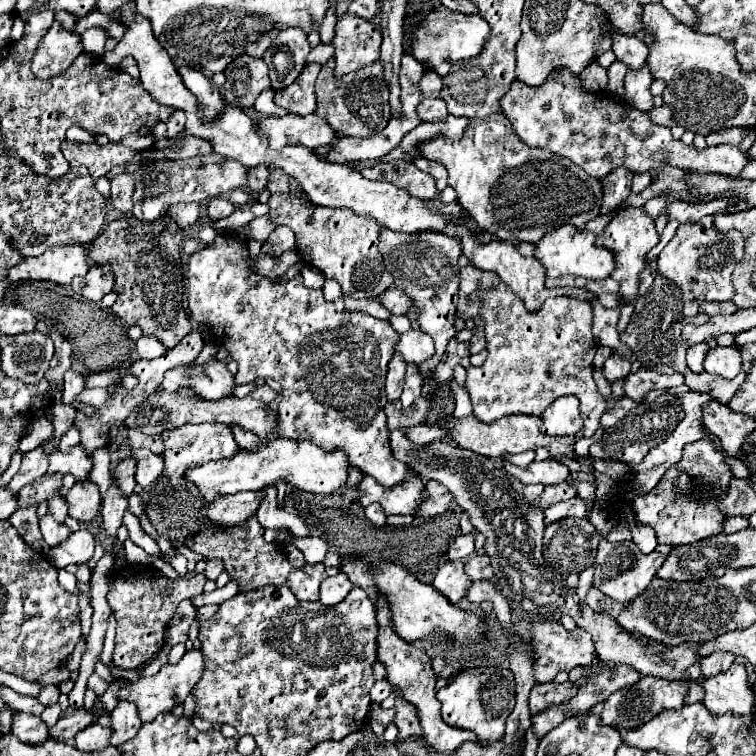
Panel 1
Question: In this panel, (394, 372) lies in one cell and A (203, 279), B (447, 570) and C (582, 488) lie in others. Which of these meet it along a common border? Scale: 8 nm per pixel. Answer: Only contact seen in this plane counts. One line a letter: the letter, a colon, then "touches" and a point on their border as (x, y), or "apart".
A: touches (385, 378)
B: apart
C: apart

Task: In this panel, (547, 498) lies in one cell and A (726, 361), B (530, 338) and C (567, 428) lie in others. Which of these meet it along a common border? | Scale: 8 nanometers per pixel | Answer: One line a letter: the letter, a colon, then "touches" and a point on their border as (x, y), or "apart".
A: apart
B: apart
C: apart

